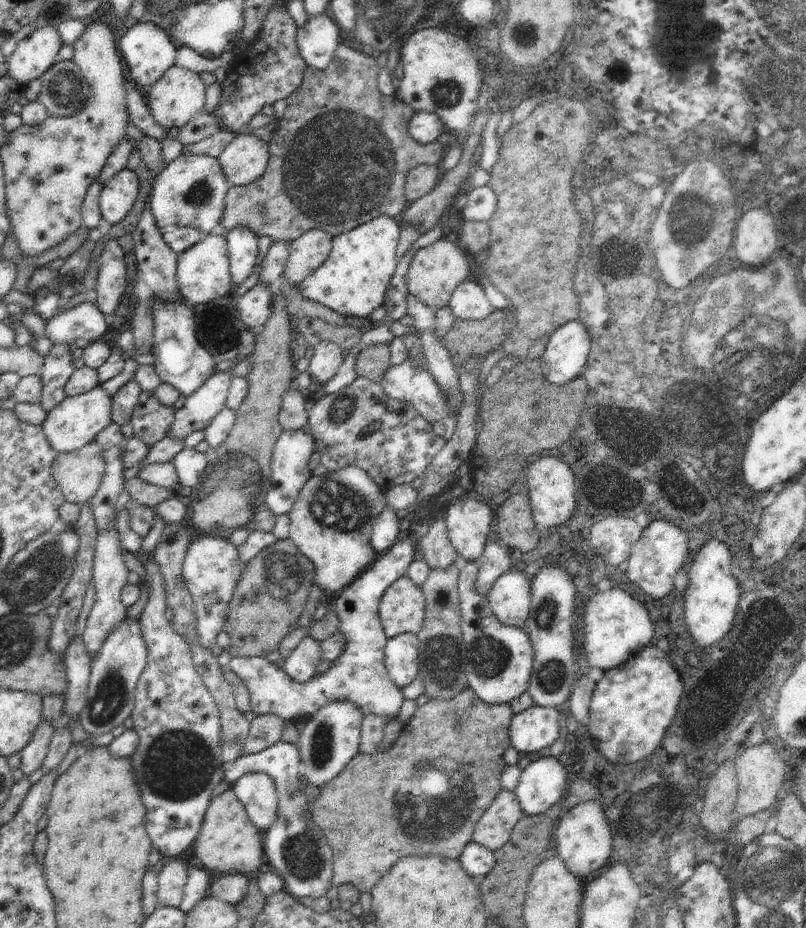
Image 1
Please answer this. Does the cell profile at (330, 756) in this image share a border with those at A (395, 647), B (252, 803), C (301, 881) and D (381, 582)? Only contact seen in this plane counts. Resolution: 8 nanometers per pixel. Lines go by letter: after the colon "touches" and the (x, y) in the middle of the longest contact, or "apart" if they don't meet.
A: apart
B: apart
C: touches (300, 758)
D: touches (338, 699)

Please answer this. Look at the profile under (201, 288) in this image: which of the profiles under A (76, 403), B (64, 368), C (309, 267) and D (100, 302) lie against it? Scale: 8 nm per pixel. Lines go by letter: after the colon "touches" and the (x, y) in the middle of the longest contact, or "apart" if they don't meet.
A: apart
B: apart
C: apart
D: apart

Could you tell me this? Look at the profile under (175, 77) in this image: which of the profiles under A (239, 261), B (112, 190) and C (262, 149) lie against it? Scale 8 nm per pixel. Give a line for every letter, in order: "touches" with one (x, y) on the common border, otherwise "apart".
A: apart
B: apart
C: apart

